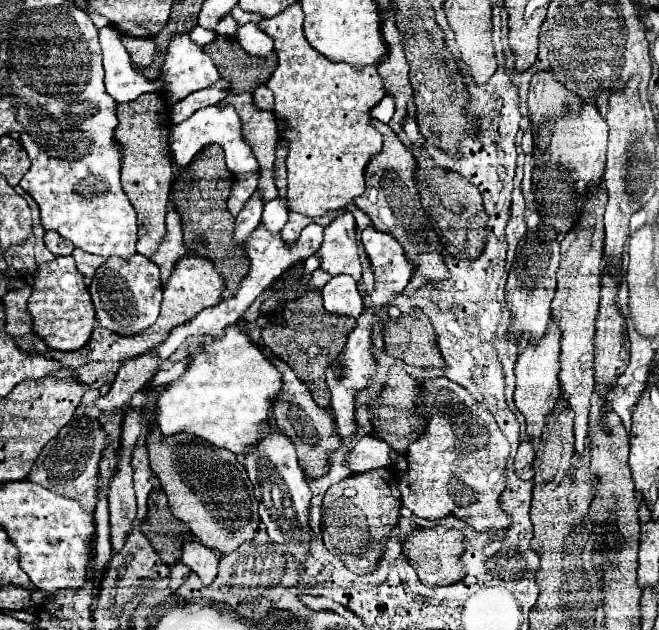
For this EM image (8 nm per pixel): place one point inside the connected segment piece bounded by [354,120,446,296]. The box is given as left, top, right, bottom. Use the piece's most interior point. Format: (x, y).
(391, 200)

